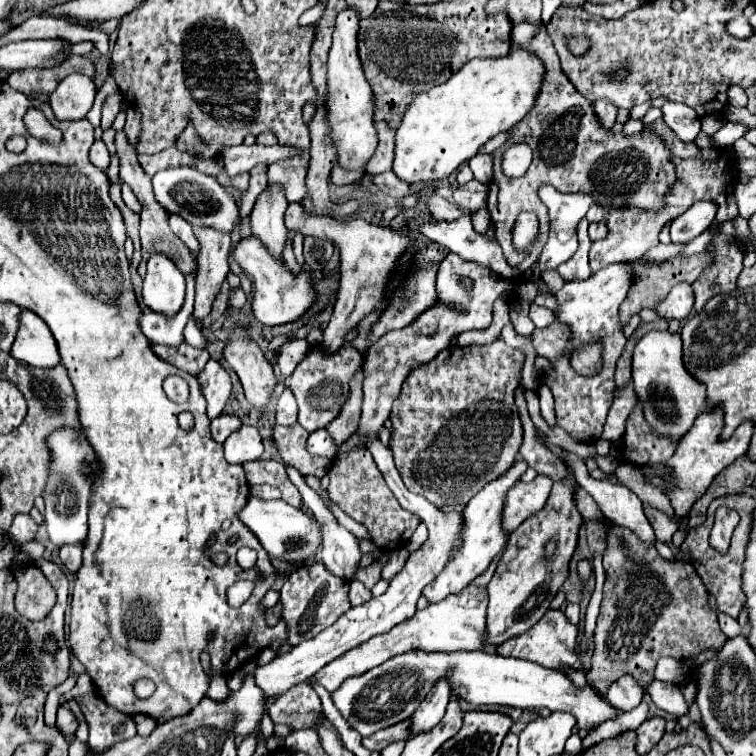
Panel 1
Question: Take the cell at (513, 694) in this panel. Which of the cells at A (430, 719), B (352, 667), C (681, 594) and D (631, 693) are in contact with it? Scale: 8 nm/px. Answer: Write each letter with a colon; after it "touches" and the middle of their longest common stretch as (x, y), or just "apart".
A: touches (431, 690)
B: touches (407, 652)
C: touches (596, 691)
D: touches (610, 705)

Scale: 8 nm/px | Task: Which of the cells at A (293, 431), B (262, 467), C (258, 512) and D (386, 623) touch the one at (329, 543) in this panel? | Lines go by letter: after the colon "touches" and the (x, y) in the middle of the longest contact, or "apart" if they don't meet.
A: touches (295, 468)
B: touches (293, 482)
C: touches (319, 523)
D: apart

